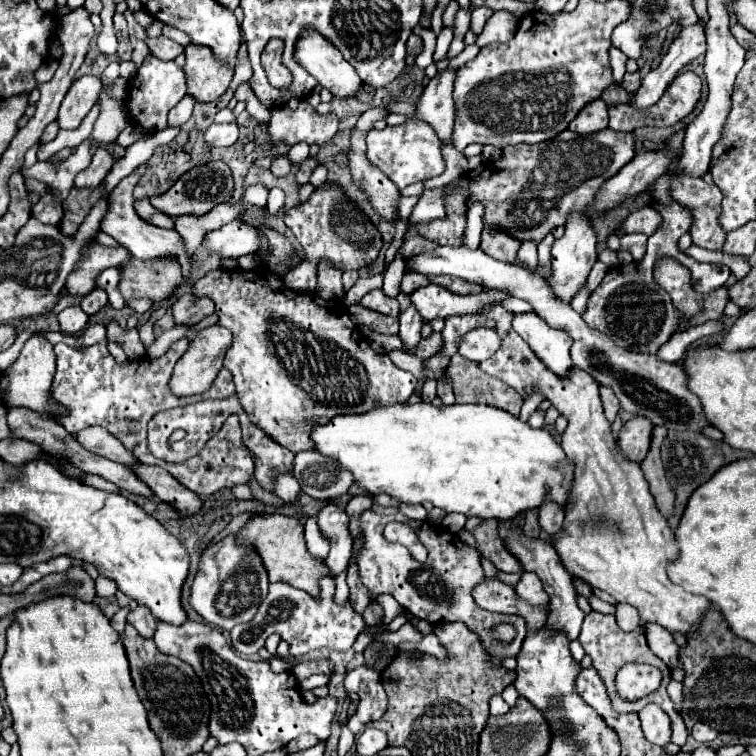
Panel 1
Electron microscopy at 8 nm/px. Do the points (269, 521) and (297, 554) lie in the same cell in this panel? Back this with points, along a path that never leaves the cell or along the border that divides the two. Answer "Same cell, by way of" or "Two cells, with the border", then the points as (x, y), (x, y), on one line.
Same cell, by way of (285, 537)

